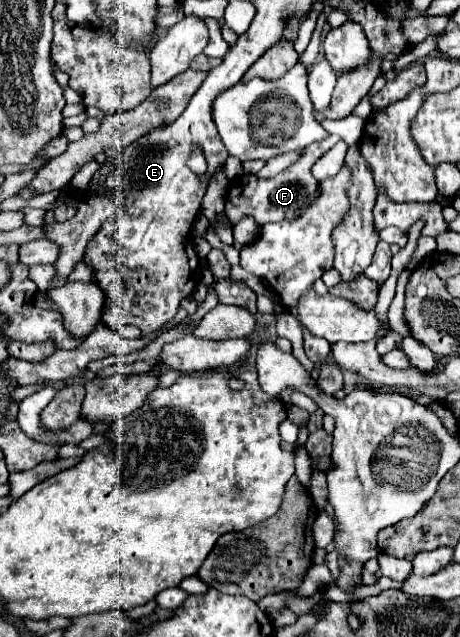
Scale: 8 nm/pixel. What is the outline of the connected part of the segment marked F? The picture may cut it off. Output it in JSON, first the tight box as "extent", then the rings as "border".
{"extent":[225,136,341,226],"border":[[[329,136],[323,142],[315,142],[311,146],[305,148],[303,156],[289,166],[287,170],[279,172],[273,178],[257,178],[253,174],[247,176],[247,182],[241,186],[233,186],[229,188],[227,200],[225,200],[225,212],[231,218],[231,222],[239,222],[239,218],[243,216],[253,216],[261,226],[267,222],[281,222],[281,220],[293,220],[297,216],[301,216],[301,212],[315,202],[317,194],[319,194],[319,180],[311,174],[311,166],[327,152],[331,150],[341,138],[339,136]]]}

